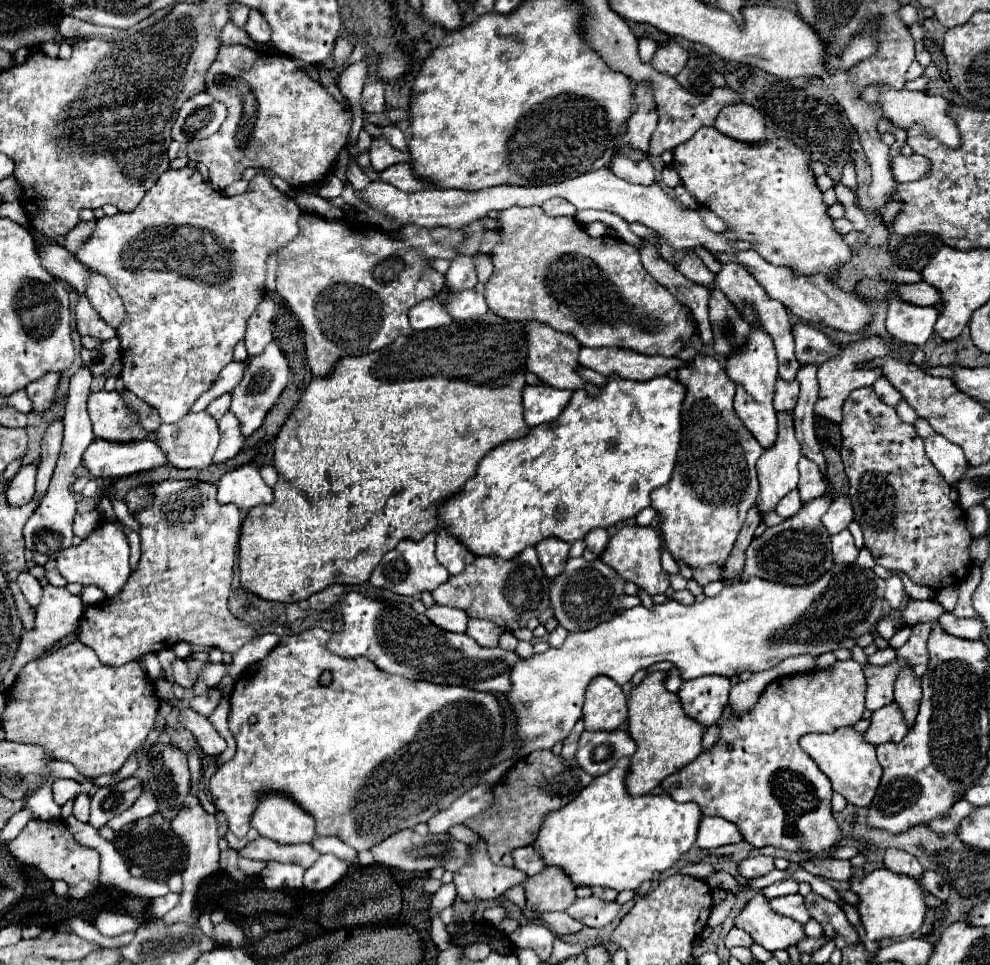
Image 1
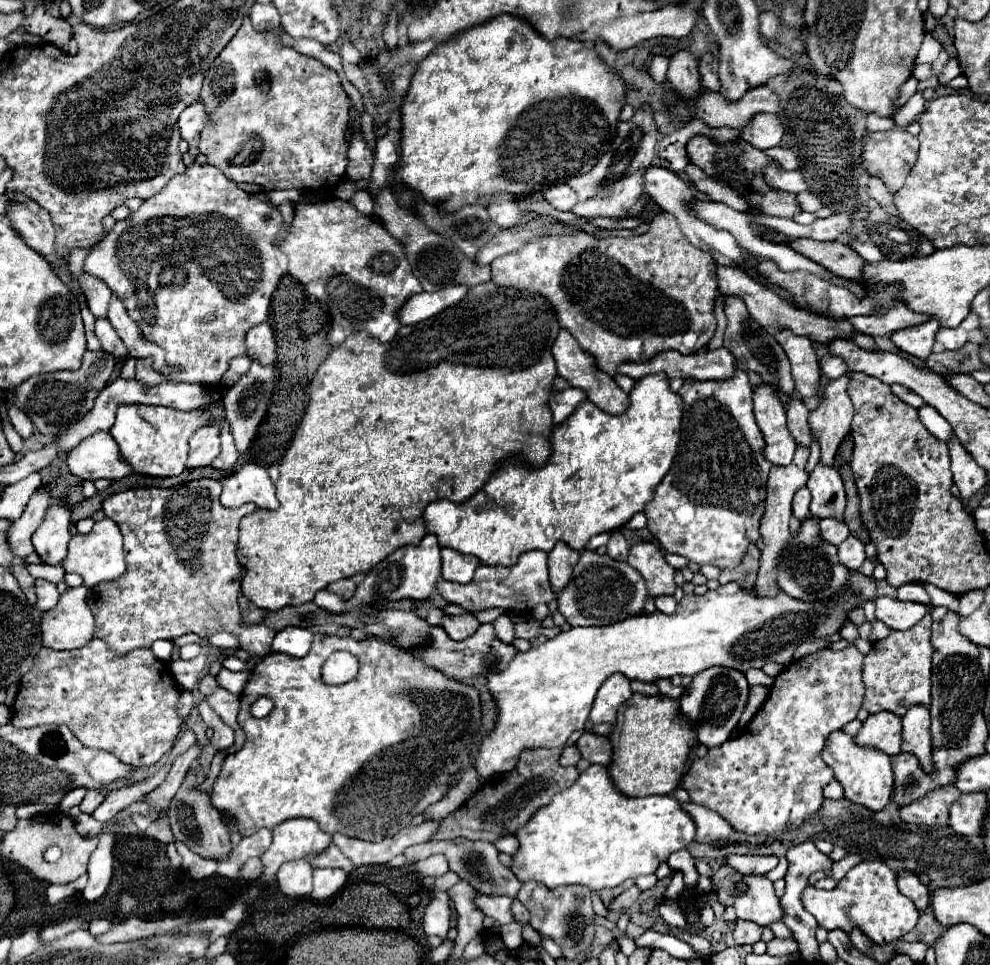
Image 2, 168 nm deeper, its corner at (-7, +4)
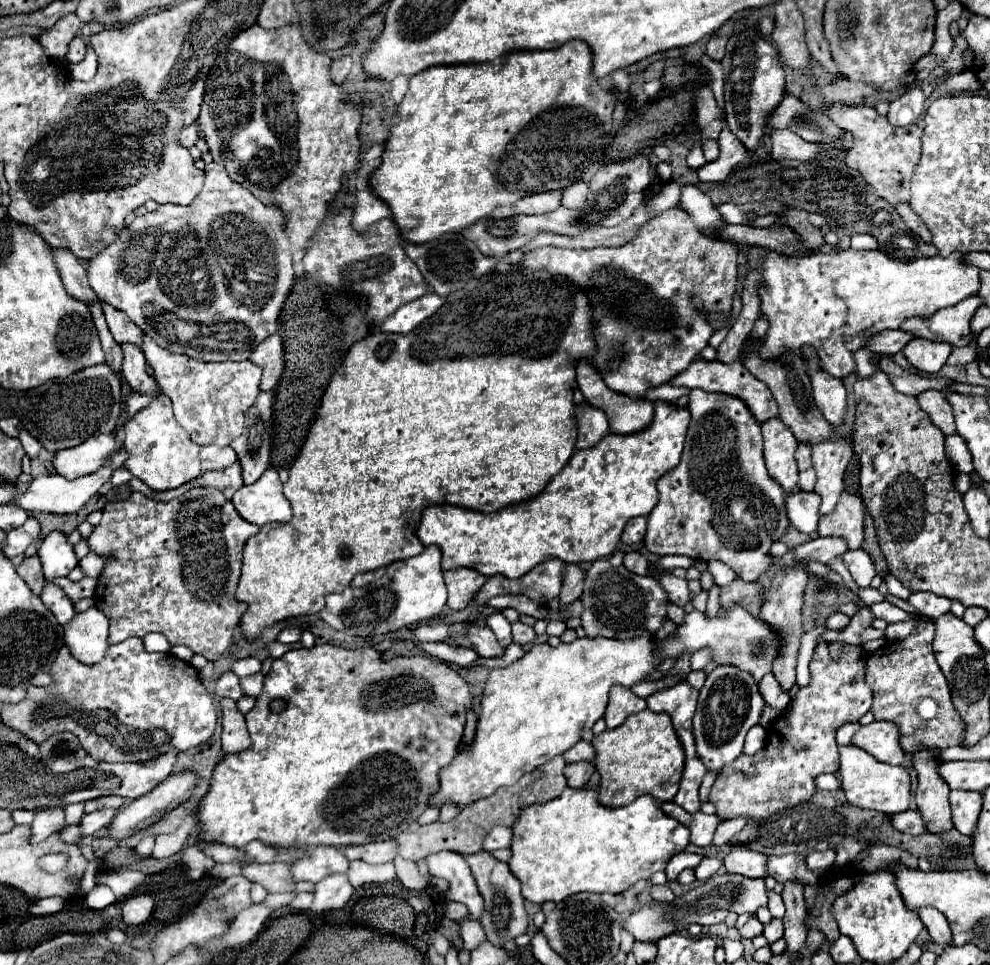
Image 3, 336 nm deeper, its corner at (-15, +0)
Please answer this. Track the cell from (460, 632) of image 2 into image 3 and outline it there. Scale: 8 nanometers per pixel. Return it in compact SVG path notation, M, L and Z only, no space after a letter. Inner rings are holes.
M469 627L469 641L481 657L501 657L505 653L505 647L499 645L495 633L487 627Z

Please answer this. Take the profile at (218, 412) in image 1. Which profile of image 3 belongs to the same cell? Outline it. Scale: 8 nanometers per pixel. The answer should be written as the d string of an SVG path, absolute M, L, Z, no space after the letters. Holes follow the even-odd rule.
M167 395L155 397L151 405L135 413L125 425L125 447L129 451L129 459L125 467L139 477L153 491L175 489L195 477L201 475L201 459L199 445L189 439L189 435L179 427L173 415L173 407Z

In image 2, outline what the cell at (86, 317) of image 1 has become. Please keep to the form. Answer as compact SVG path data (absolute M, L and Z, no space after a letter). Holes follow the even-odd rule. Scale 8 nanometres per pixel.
M97 319L95 321L95 335L101 341L101 347L107 349L109 353L113 353L117 359L125 359L127 349L121 341L121 337L115 333L115 329L111 327L111 323L107 319Z

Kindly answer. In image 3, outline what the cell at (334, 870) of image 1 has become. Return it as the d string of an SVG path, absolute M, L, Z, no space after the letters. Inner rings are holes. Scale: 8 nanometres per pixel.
M331 875L317 883L315 899L311 905L313 913L323 913L331 909L343 909L353 895L353 887L347 881L347 875Z

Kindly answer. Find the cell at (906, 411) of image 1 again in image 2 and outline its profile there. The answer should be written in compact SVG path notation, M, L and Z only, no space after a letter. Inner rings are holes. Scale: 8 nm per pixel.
M923 405L919 409L919 419L923 421L923 425L929 429L931 435L937 435L941 441L945 441L947 437L953 437L953 429L951 425L929 405Z

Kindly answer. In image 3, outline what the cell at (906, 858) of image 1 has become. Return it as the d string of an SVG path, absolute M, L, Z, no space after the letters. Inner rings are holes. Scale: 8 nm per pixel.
M923 907L923 909L919 909L917 913L919 913L923 925L927 927L933 943L937 943L937 945L941 945L941 947L951 945L951 939L953 939L953 937L951 937L951 929L949 929L943 913L939 913L937 909L931 909L931 907Z

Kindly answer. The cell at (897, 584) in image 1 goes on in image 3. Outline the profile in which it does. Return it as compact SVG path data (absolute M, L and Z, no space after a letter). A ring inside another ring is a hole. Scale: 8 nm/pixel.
M913 593L909 597L909 603L913 607L917 607L923 617L929 617L929 619L939 619L941 615L949 613L949 609L951 609L949 599L933 595L933 593Z

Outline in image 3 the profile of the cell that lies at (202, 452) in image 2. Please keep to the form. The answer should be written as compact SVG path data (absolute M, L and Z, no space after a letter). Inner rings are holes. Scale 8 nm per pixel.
M219 445L201 447L201 465L203 465L203 471L227 469L235 461L237 461L237 457L235 457L235 451L231 447L219 447Z

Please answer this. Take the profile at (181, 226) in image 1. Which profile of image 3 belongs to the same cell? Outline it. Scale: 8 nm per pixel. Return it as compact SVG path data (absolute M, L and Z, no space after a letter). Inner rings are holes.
M207 163L205 165L205 185L203 191L195 197L195 201L187 207L181 205L159 205L157 211L147 213L143 217L137 217L121 235L119 239L107 247L103 253L99 253L97 257L93 257L89 261L89 285L91 289L97 293L97 297L109 305L113 305L119 311L125 311L129 315L129 319L143 329L145 335L149 335L155 343L159 343L161 347L167 347L171 353L183 353L191 359L199 359L199 361L245 361L251 355L251 349L255 349L255 345L259 345L259 341L267 339L269 335L277 333L277 325L279 325L279 313L283 309L283 303L293 287L295 281L295 273L293 273L293 255L291 255L291 245L287 241L287 237L283 237L283 213L279 213L279 209L275 209L273 205L267 207L263 205L251 191L243 189L239 183L235 183L233 179L229 179L227 171L223 169L221 163ZM199 323L199 331L191 331L191 325Z

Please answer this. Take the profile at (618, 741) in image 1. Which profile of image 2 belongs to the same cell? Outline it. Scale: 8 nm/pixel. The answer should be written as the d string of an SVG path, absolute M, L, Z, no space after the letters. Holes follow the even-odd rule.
M583 731L583 735L579 737L579 751L583 755L583 759L587 759L589 763L601 763L601 765L609 765L613 759L613 745L609 741L609 737L597 735L593 731Z

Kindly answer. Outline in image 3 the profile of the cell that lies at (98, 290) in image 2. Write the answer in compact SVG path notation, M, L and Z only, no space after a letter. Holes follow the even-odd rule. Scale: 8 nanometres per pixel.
M105 303L103 313L105 313L105 319L107 319L109 331L113 333L115 341L119 345L125 345L125 343L135 345L135 347L143 345L143 335L145 333L135 323L131 323L131 319L123 311L119 311L119 309L115 309L115 307Z

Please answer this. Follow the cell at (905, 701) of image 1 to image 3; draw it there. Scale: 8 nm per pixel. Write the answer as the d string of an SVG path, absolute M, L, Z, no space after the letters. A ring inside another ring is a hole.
M919 751L913 755L911 763L917 769L917 807L923 813L923 821L929 833L945 833L953 829L951 809L949 809L949 785L939 777L939 761L935 759L939 751Z

